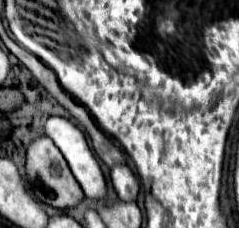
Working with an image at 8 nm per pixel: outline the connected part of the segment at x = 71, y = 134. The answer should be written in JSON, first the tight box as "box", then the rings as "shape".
{"box":[44,116,106,198],"shape":[[[50,116],[44,124],[44,134],[58,146],[62,156],[66,158],[74,178],[82,186],[88,198],[104,198],[106,196],[106,180],[104,174],[88,148],[88,142],[80,128],[76,128],[70,120],[60,116]]]}

